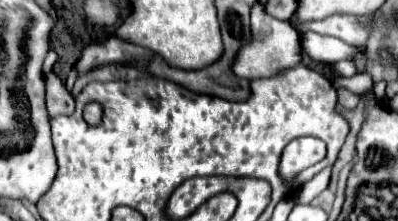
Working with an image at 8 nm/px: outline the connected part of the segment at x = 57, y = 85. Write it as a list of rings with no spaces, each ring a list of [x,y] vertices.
[[[55,73],[47,75],[47,107],[49,107],[49,117],[71,115],[75,111],[75,99],[71,91]]]

